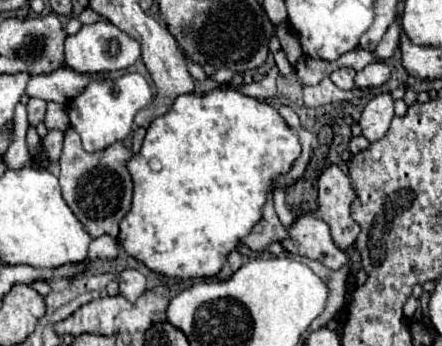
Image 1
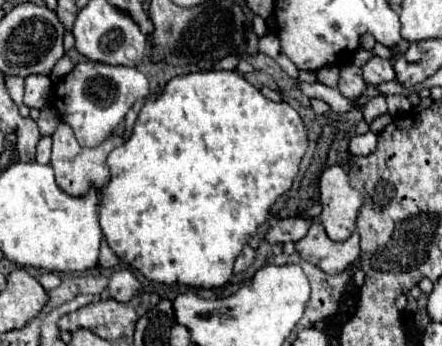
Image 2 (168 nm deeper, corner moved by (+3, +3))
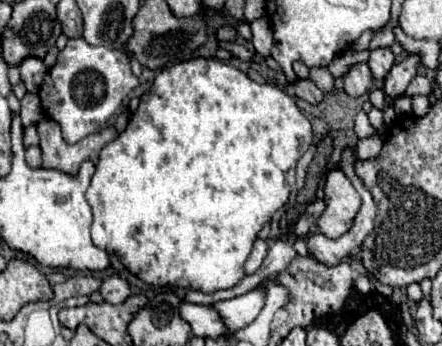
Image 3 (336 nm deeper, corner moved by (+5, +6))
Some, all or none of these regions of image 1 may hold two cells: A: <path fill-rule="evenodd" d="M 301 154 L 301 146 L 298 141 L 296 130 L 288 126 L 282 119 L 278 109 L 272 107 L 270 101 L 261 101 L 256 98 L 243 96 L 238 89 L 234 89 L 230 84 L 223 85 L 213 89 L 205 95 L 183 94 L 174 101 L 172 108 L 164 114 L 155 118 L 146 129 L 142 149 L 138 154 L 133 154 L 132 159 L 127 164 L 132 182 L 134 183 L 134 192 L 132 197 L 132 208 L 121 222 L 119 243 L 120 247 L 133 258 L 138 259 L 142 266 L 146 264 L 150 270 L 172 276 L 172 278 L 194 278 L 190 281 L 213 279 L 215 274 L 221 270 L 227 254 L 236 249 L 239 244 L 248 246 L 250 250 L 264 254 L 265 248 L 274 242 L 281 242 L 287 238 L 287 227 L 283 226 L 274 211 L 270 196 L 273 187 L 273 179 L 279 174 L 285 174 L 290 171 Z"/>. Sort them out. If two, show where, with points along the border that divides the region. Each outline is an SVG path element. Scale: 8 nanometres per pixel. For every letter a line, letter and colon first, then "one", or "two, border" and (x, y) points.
A: two, border (269, 195), (263, 203), (260, 219), (239, 240), (239, 243)

